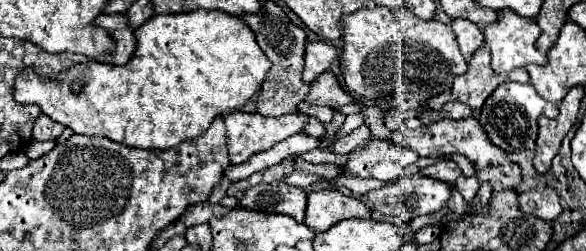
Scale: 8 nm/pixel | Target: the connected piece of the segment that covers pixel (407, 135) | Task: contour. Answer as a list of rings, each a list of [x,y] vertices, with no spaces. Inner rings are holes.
[[[474,116],[464,118],[464,120],[440,118],[438,122],[420,126],[416,130],[398,130],[392,134],[392,140],[400,146],[414,150],[418,156],[426,156],[426,158],[440,158],[446,154],[462,154],[476,166],[476,172],[478,172],[476,176],[480,178],[480,182],[490,182],[490,184],[498,182],[502,188],[516,188],[520,182],[520,166],[506,162],[504,150],[500,150],[498,146],[494,146],[488,140],[484,128],[480,126],[480,122],[476,122]]]

